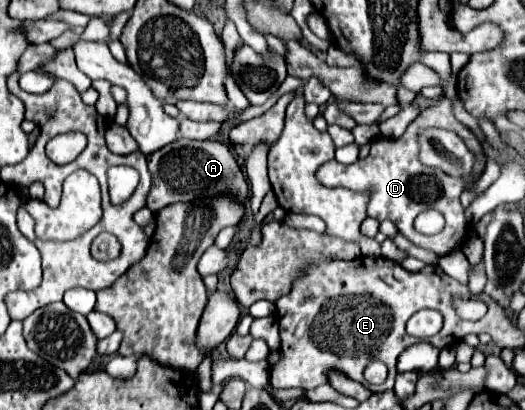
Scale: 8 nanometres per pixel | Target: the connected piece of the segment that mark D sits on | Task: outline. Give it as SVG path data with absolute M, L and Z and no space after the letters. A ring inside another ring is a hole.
M404 133L396 141L376 141L370 147L368 157L358 159L352 165L342 165L338 161L328 161L318 169L318 179L330 187L348 187L348 189L372 189L372 197L368 203L368 217L378 221L390 219L398 231L408 237L412 243L432 249L438 255L448 255L450 249L460 245L466 239L468 221L464 219L464 209L460 205L462 181L454 177L446 177L442 171L424 167L418 161L418 143L414 133ZM424 209L438 209L446 217L446 227L438 235L422 235L414 229L414 219Z

